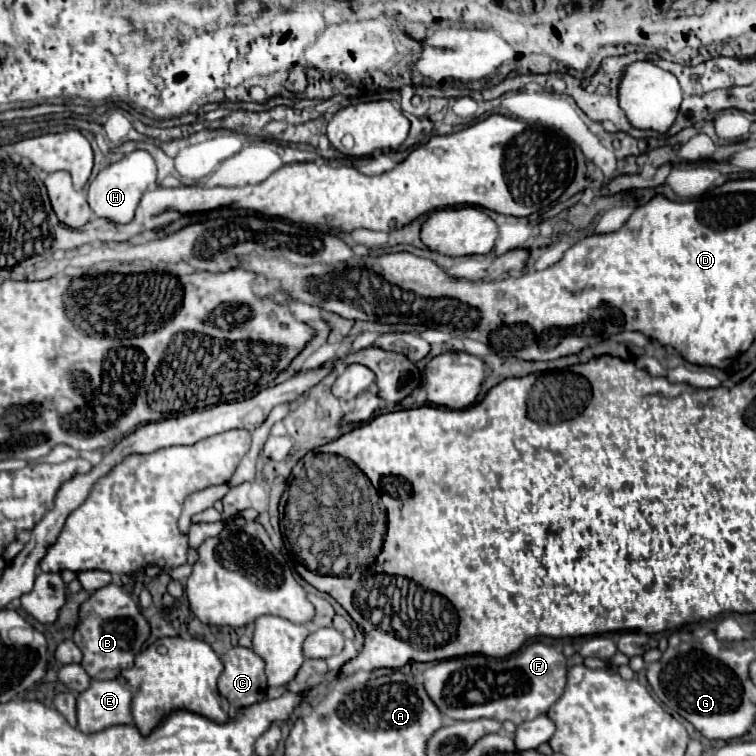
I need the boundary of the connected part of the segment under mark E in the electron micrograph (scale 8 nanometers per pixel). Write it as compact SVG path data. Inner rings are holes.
M118 678L92 680L90 688L78 696L78 728L100 732L114 724L132 724L132 692Z

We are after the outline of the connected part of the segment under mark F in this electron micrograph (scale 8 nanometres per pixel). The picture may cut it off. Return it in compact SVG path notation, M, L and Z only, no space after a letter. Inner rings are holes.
M542 642L528 644L524 650L508 658L486 658L482 654L452 658L434 664L424 672L424 688L444 718L480 720L494 718L498 722L512 720L522 724L542 716L564 692L566 658L552 646Z

